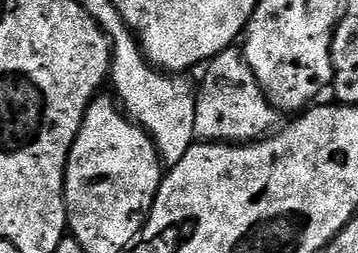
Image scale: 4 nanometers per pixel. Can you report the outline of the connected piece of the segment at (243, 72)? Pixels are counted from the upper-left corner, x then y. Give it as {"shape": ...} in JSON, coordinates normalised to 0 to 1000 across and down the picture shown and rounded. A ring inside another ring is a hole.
{"shape":[[[640,194],[592,229],[578,253],[581,285],[573,289],[570,316],[553,328],[542,462],[550,553],[679,573],[740,545],[774,498],[771,427],[749,411],[726,340],[715,332],[709,289],[682,253],[679,229],[654,206]]]}

